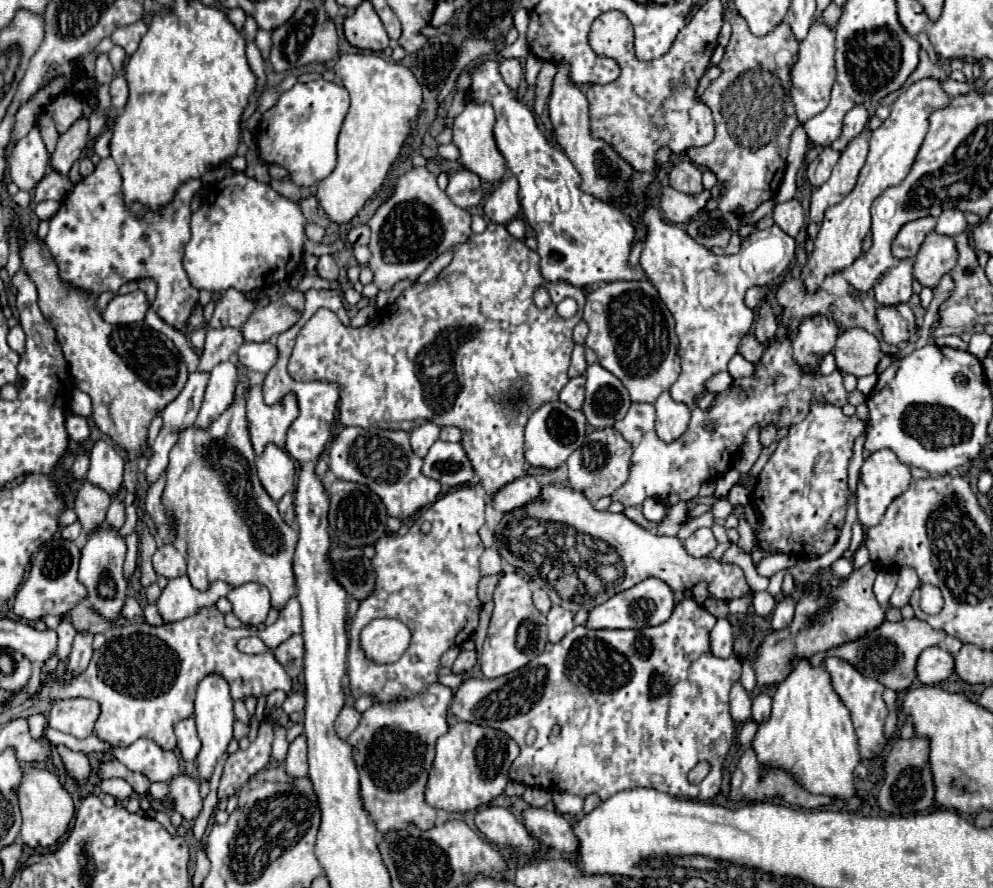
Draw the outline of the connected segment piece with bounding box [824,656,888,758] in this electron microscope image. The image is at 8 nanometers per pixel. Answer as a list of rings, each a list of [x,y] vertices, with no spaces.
[[[834,656],[824,658],[824,668],[830,674],[832,688],[836,690],[836,694],[840,696],[844,706],[850,710],[850,716],[852,716],[852,722],[854,722],[854,728],[856,728],[856,736],[858,736],[858,744],[860,744],[860,754],[872,758],[874,754],[882,752],[884,746],[886,746],[884,720],[888,716],[888,708],[882,700],[884,686],[878,680],[864,678],[850,662],[846,662],[842,658],[834,658]]]

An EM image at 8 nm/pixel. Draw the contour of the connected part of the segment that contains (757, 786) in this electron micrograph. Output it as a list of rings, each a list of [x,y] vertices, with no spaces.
[[[752,748],[744,750],[738,764],[736,764],[736,770],[732,774],[732,784],[730,784],[730,798],[732,800],[764,800],[764,798],[784,798],[788,804],[796,804],[796,806],[802,806],[802,808],[818,808],[818,806],[824,806],[824,804],[830,804],[832,800],[826,798],[826,796],[814,796],[814,794],[808,794],[802,786],[798,786],[794,782],[794,778],[784,772],[784,770],[766,770],[764,772],[764,778],[762,778],[762,766],[756,762],[756,754]]]

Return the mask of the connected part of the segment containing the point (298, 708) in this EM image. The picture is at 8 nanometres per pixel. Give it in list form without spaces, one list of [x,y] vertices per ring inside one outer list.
[[[292,692],[286,696],[284,704],[282,704],[282,710],[286,714],[292,714],[292,712],[302,712],[304,708],[304,694],[302,692]]]

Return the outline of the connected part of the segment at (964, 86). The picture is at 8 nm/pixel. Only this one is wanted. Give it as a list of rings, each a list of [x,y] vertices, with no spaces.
[[[946,78],[942,82],[942,90],[948,94],[948,96],[962,96],[962,94],[968,94],[972,90],[972,86],[968,82],[956,82],[952,78]]]

